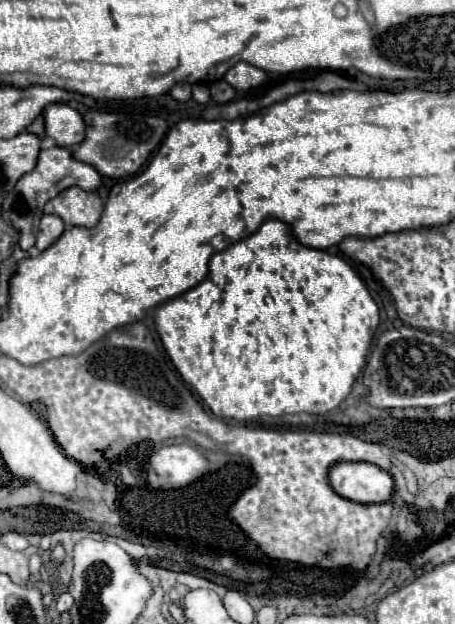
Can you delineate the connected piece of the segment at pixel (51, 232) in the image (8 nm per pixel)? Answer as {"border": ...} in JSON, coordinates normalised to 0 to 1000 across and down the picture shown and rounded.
{"border":[[[97,345],[88,351],[88,370],[79,380],[84,402],[105,399],[141,373],[141,354],[127,345]]]}

